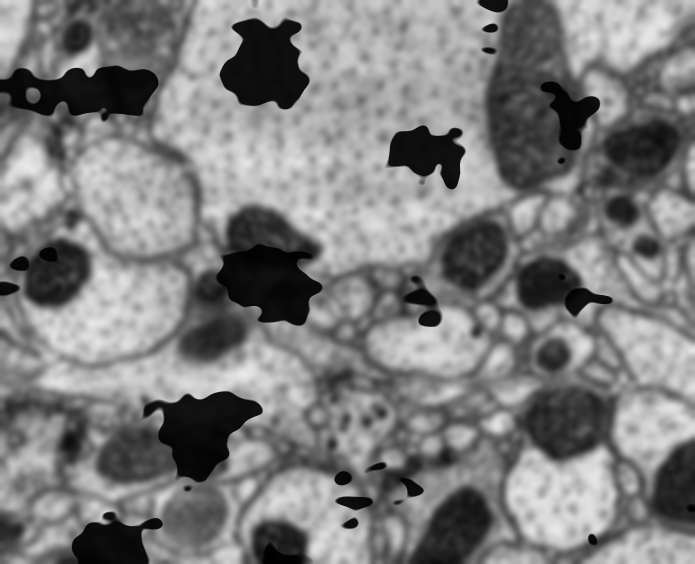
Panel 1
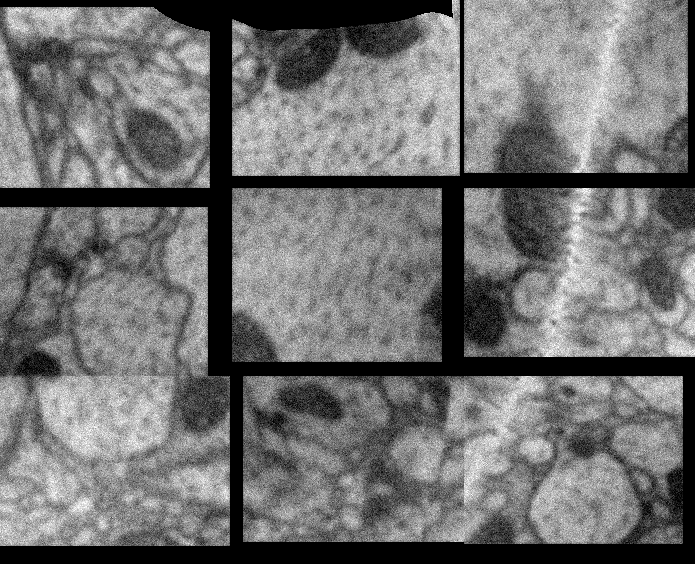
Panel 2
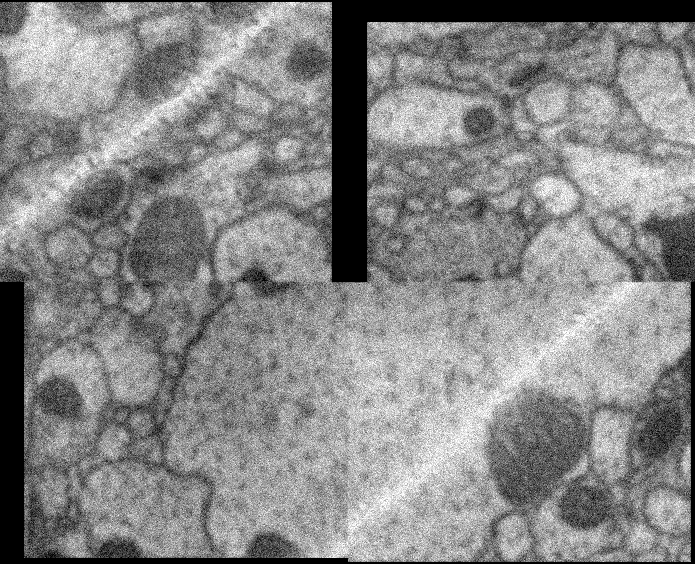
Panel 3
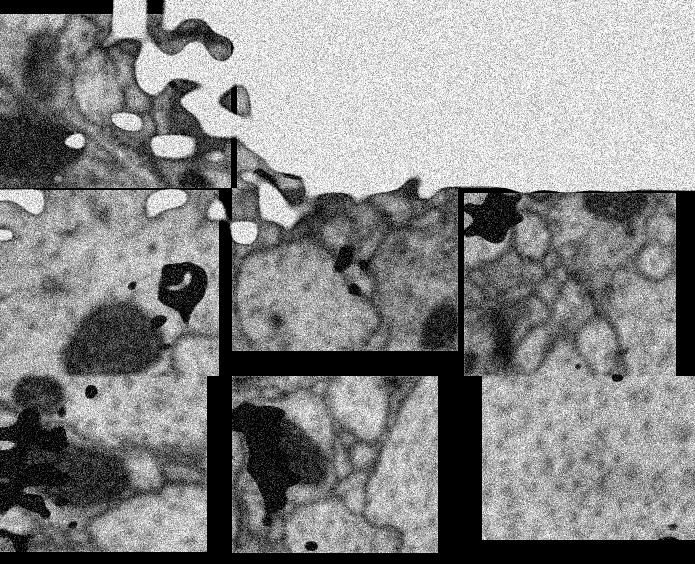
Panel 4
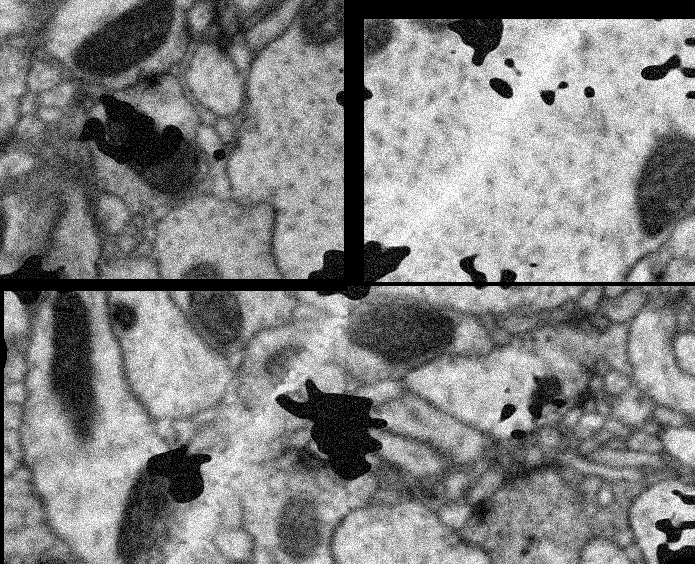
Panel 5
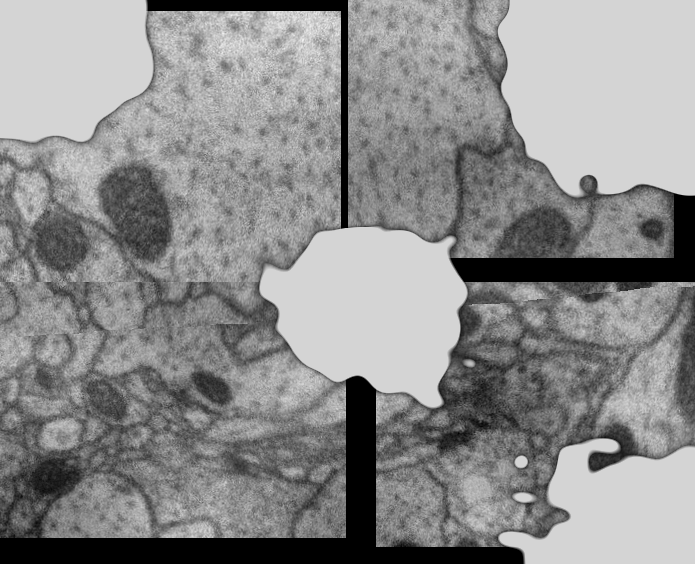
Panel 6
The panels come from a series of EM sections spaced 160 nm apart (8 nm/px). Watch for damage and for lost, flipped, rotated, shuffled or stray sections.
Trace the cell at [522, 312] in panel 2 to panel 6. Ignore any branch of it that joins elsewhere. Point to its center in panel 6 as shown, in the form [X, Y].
[174, 283]

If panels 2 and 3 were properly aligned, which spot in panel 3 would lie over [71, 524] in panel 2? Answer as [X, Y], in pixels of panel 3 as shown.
[32, 171]

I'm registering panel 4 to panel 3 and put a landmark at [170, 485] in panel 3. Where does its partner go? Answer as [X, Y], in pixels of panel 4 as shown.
[372, 528]

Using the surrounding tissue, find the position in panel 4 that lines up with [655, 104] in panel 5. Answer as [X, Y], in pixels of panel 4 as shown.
[117, 288]

